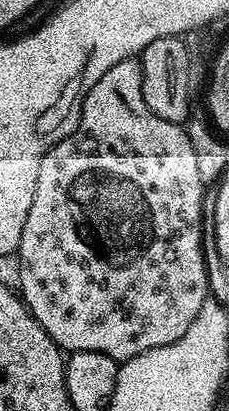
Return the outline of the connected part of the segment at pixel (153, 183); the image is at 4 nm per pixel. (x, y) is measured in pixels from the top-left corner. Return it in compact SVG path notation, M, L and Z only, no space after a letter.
M137 60L121 61L116 67L100 75L96 87L88 91L82 104L78 126L70 136L53 145L40 159L40 175L36 175L36 195L32 195L32 207L28 207L28 219L24 219L24 231L20 235L17 256L22 257L23 265L18 269L20 296L30 308L30 314L48 331L48 335L59 349L70 353L80 351L100 351L116 362L124 362L129 357L152 351L152 347L164 347L174 343L192 327L192 319L200 315L200 307L208 300L210 288L202 250L202 192L204 186L196 163L196 151L192 151L190 136L182 125L168 123L160 119L144 103L142 90L142 67Z

